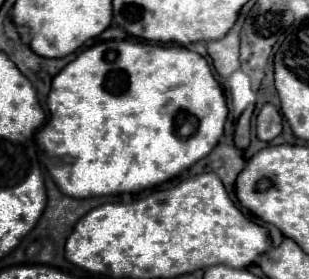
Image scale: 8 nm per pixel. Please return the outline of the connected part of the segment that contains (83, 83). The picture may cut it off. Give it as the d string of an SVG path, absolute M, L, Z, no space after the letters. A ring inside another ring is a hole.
M101 41L93 47L81 51L77 59L73 59L63 71L59 71L51 83L51 91L47 97L47 107L51 113L49 120L39 129L37 143L39 148L49 155L51 165L49 173L57 187L77 199L85 197L97 197L97 195L115 195L115 193L139 193L143 189L161 185L173 177L177 177L181 171L189 169L193 163L203 159L211 153L211 149L217 145L219 137L223 135L223 125L227 119L227 105L223 97L223 89L213 77L209 63L195 51L189 51L181 45L149 45L149 43L129 43L129 41Z

